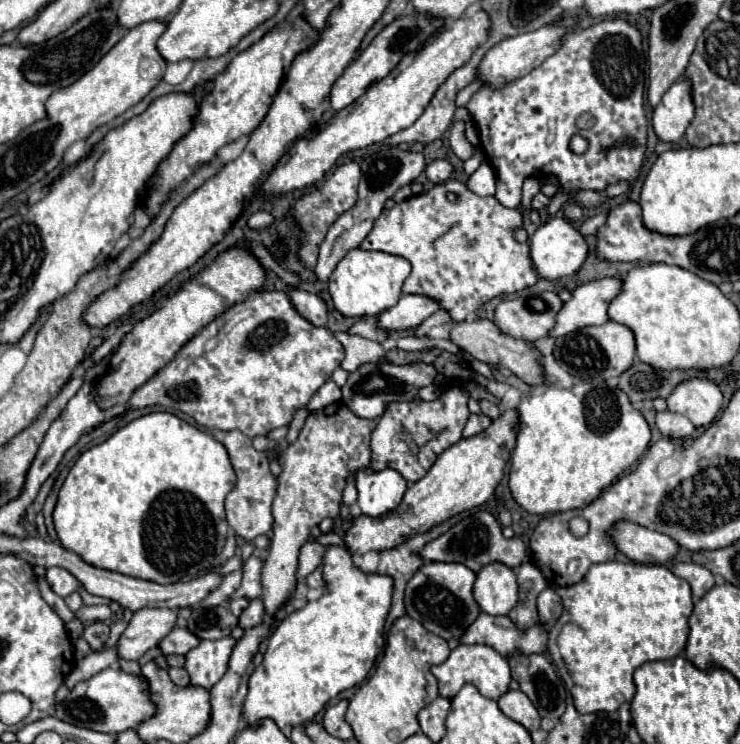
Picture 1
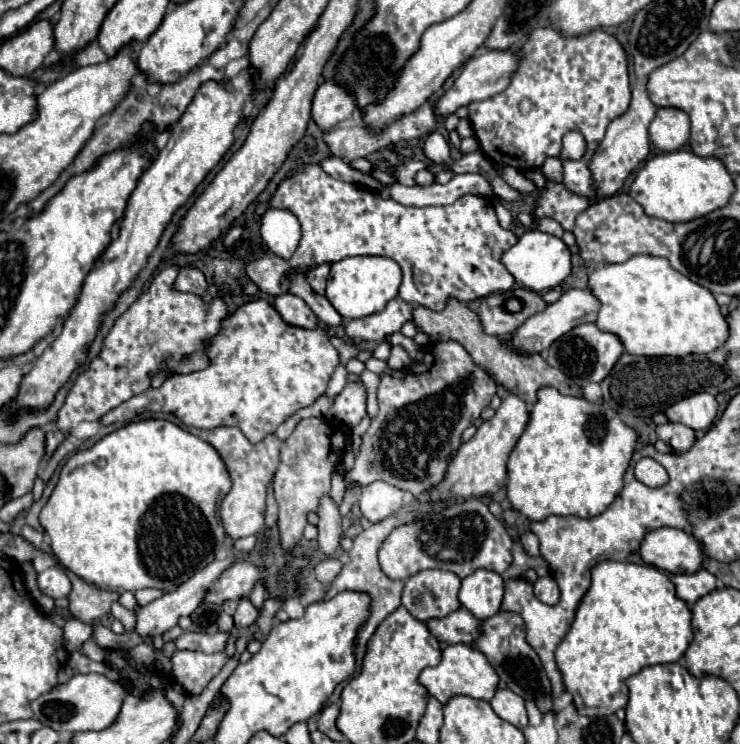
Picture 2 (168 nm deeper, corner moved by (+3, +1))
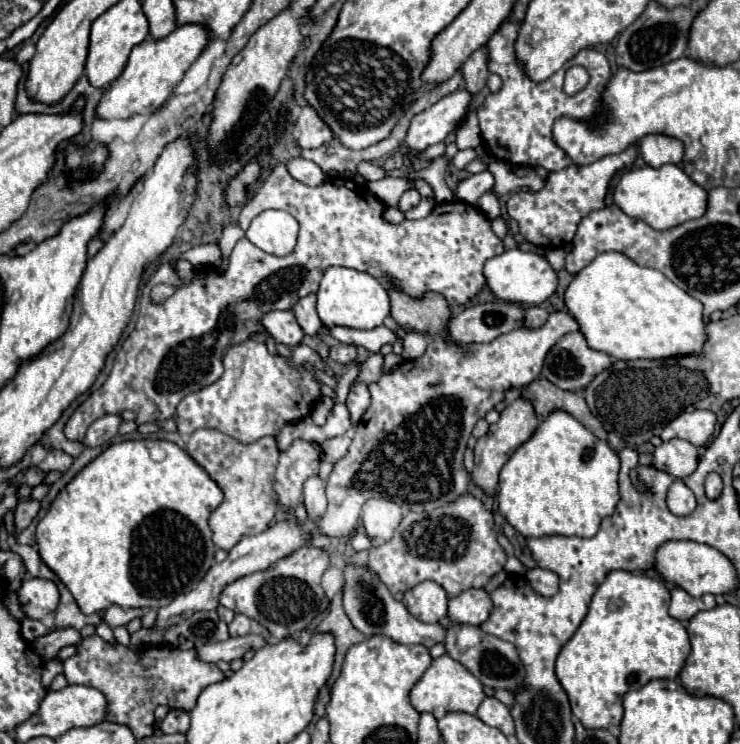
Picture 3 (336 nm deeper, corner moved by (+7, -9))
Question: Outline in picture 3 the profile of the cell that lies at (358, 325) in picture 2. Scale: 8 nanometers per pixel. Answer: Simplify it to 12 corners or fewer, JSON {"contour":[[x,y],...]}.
{"contour":[[336,344],[330,358],[340,364],[356,360],[354,344]]}

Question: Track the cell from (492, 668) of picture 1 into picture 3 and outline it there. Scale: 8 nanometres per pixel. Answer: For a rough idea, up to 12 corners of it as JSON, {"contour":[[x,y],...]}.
{"contour":[[448,654],[410,690],[418,712],[476,714],[484,686]]}

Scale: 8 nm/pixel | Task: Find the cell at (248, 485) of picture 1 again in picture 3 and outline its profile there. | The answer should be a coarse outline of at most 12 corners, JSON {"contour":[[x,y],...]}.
{"contour":[[196,430],[186,452],[216,480],[218,548],[260,534],[278,510],[272,436],[240,444]]}

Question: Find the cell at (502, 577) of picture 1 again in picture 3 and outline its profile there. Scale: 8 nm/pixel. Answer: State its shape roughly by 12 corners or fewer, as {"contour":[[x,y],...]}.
{"contour":[[470,588],[450,600],[448,616],[480,626],[492,608],[484,588]]}

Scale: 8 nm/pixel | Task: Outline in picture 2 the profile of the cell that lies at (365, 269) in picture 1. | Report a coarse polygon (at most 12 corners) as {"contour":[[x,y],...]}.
{"contour":[[382,256],[334,262],[326,298],[344,320],[384,310],[402,272]]}

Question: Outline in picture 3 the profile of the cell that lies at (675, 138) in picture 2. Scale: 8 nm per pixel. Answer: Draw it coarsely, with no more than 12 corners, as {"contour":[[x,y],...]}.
{"contour":[[666,134],[640,140],[640,154],[654,168],[680,164],[684,144]]}

